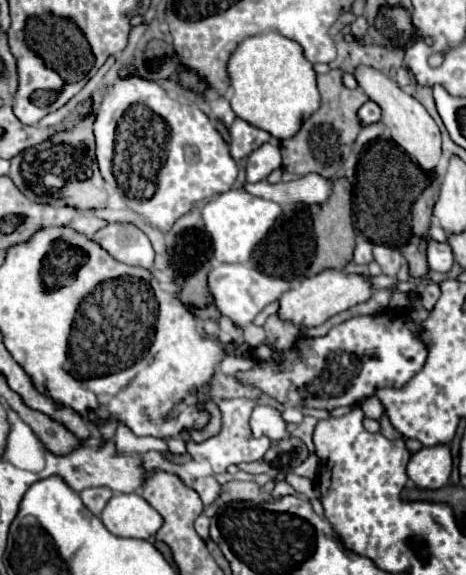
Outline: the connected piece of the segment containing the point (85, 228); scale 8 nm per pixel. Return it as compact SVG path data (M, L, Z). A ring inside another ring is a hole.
M82 215L82 217L76 217L68 227L76 229L78 233L84 233L86 237L92 237L92 235L94 235L98 229L102 229L104 225L108 225L108 221L98 219L98 217L86 217L86 215Z

